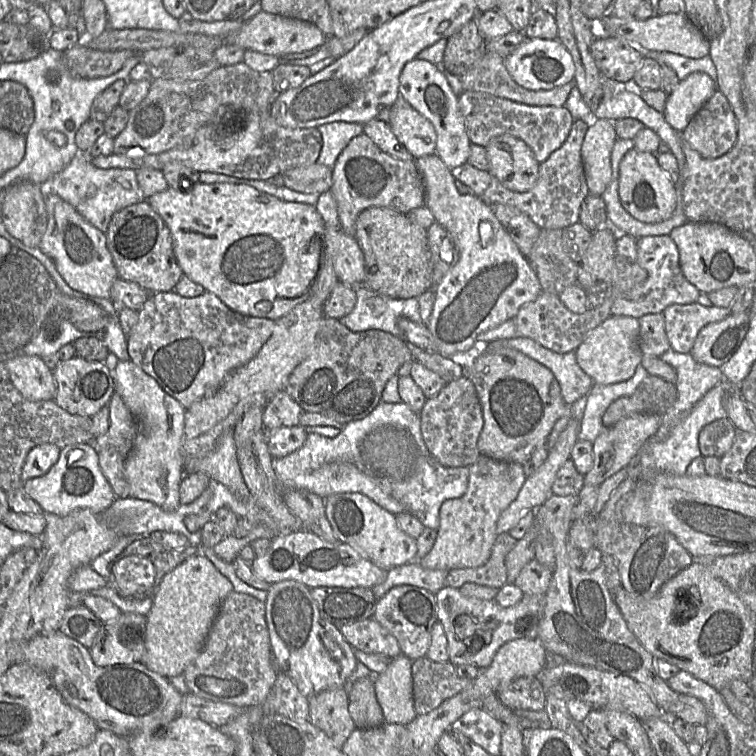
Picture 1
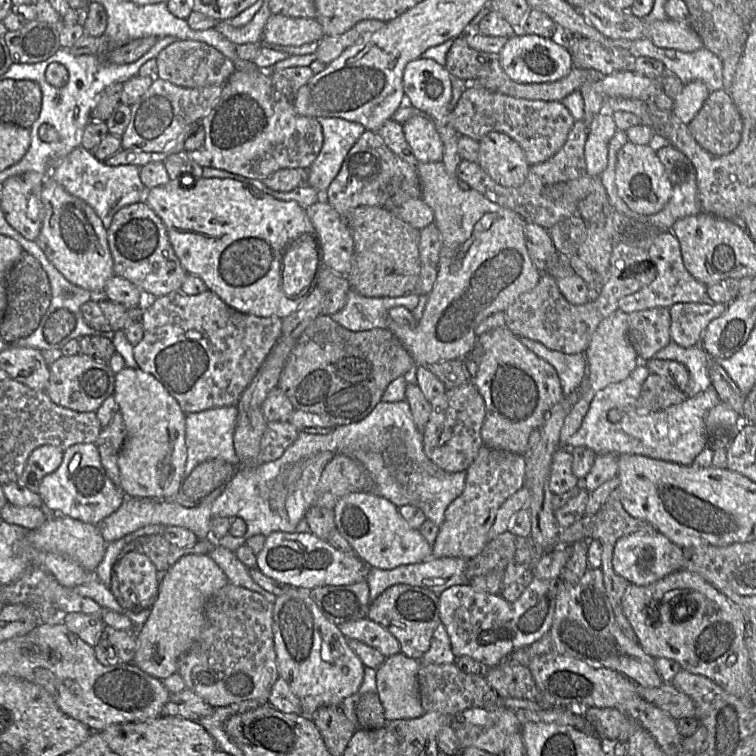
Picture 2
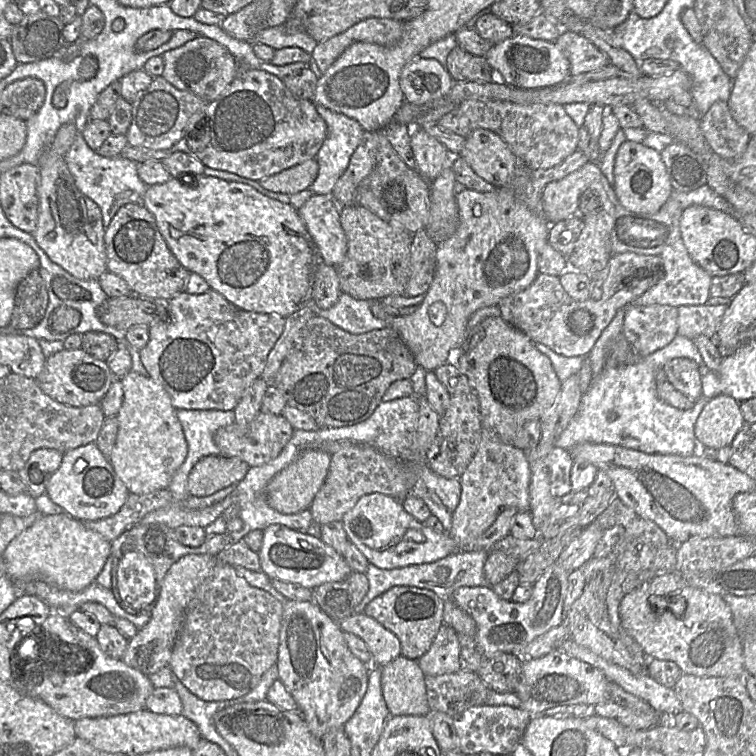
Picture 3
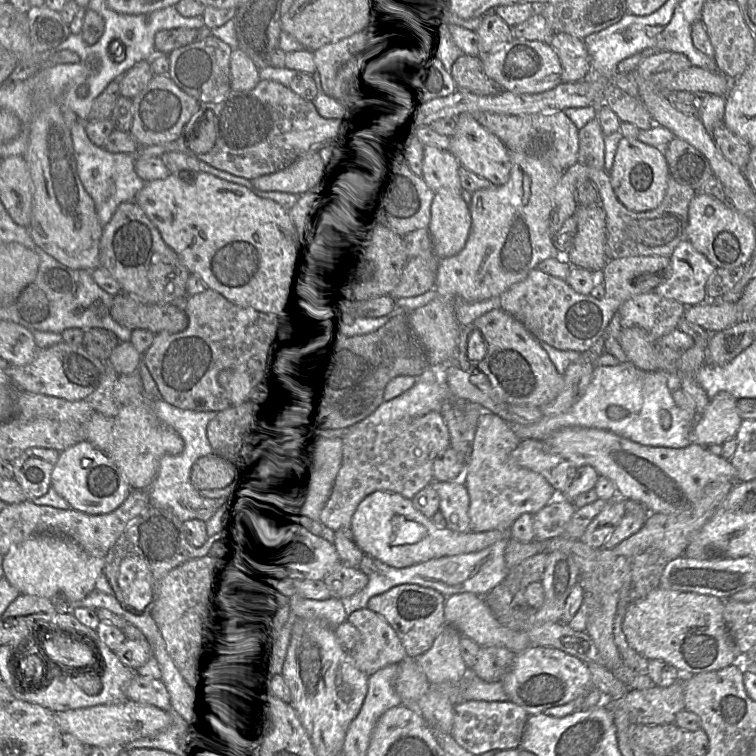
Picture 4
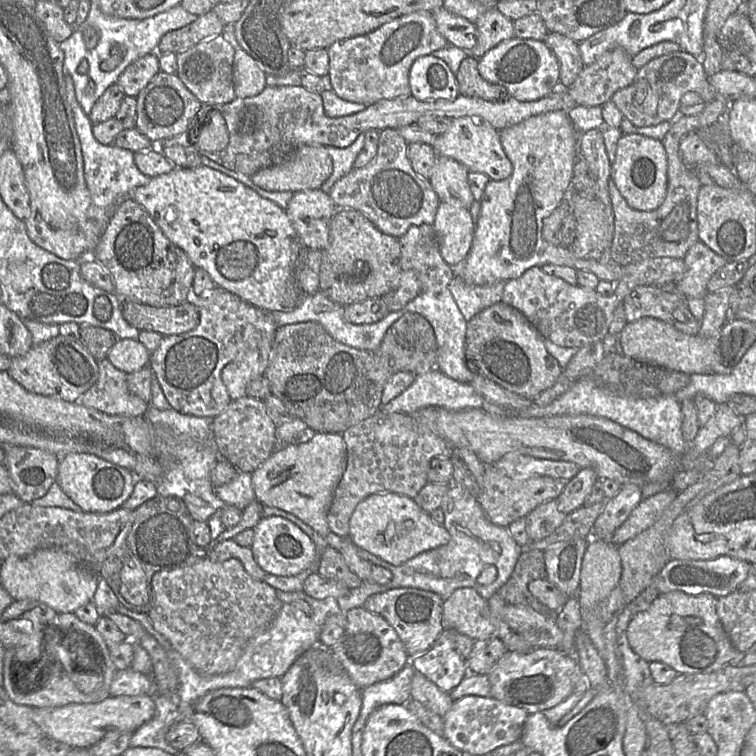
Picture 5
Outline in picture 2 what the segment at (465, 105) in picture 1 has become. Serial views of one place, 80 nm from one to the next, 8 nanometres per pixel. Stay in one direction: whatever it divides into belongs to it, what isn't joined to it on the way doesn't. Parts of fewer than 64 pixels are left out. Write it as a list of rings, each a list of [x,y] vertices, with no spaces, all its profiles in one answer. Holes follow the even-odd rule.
[[[467,85],[449,121],[460,136],[479,141],[489,132],[501,132],[515,140],[530,165],[544,162],[565,144],[575,122],[572,114],[561,101],[527,100],[491,91],[480,85]]]

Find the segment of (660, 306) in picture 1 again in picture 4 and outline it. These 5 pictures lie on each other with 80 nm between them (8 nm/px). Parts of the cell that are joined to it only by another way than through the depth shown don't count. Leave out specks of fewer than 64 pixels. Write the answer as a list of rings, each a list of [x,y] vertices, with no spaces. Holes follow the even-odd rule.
[[[689,240],[676,246],[670,260],[671,276],[653,291],[685,306],[708,302],[706,284],[716,267]]]

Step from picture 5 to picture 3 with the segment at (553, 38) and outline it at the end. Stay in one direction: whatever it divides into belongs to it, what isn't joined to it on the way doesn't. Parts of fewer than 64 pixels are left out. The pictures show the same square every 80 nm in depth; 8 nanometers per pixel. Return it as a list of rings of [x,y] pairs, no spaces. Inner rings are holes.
[[[562,31],[554,42],[570,62],[570,75],[596,71],[611,64],[606,55],[585,37]]]

